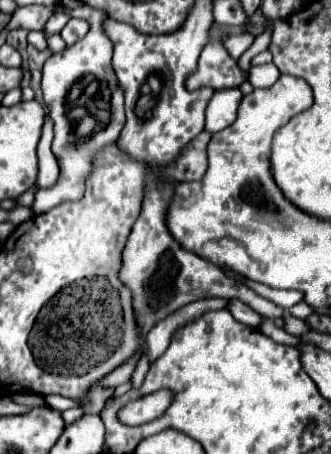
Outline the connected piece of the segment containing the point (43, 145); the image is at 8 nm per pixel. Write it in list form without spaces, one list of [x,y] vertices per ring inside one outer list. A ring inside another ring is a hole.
[[[50,115],[44,117],[44,127],[42,127],[42,139],[38,143],[38,159],[40,159],[40,167],[38,167],[38,177],[34,187],[36,189],[48,189],[52,187],[52,183],[58,181],[58,163],[54,153],[50,151],[50,143],[52,143],[52,119]]]

